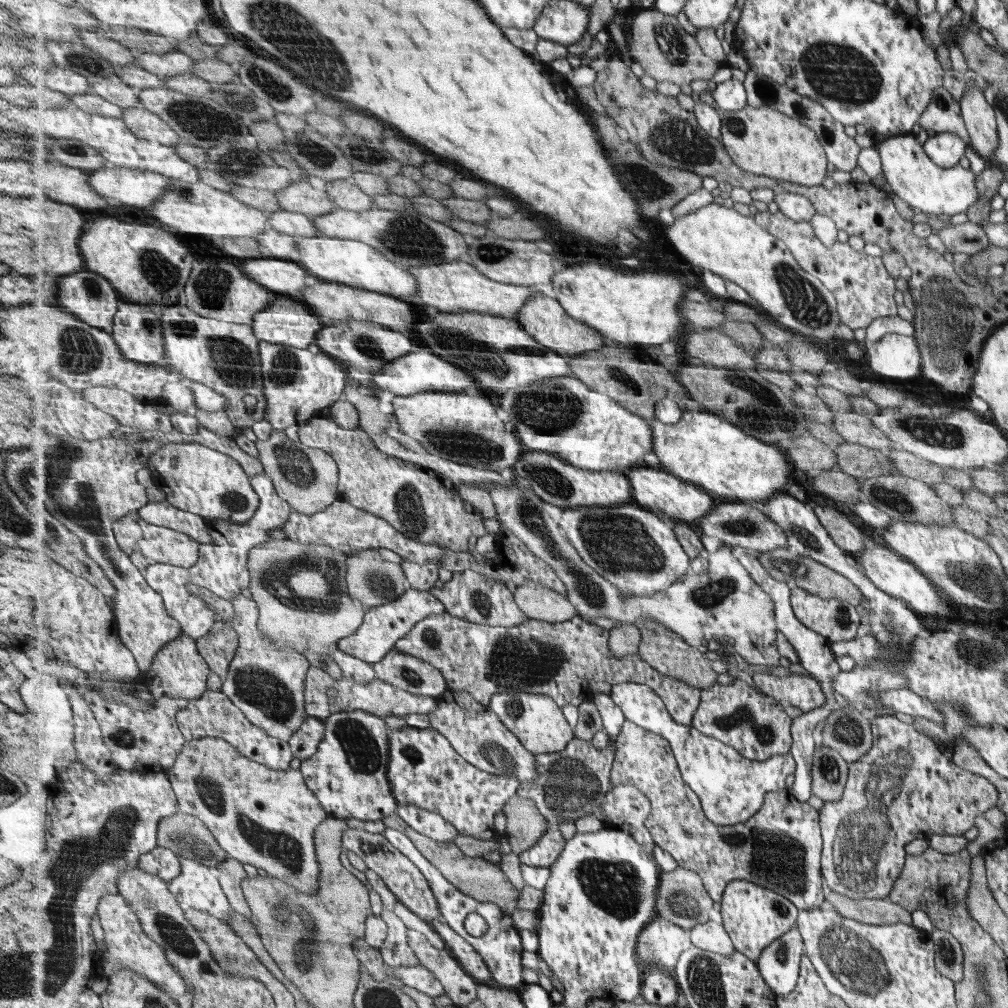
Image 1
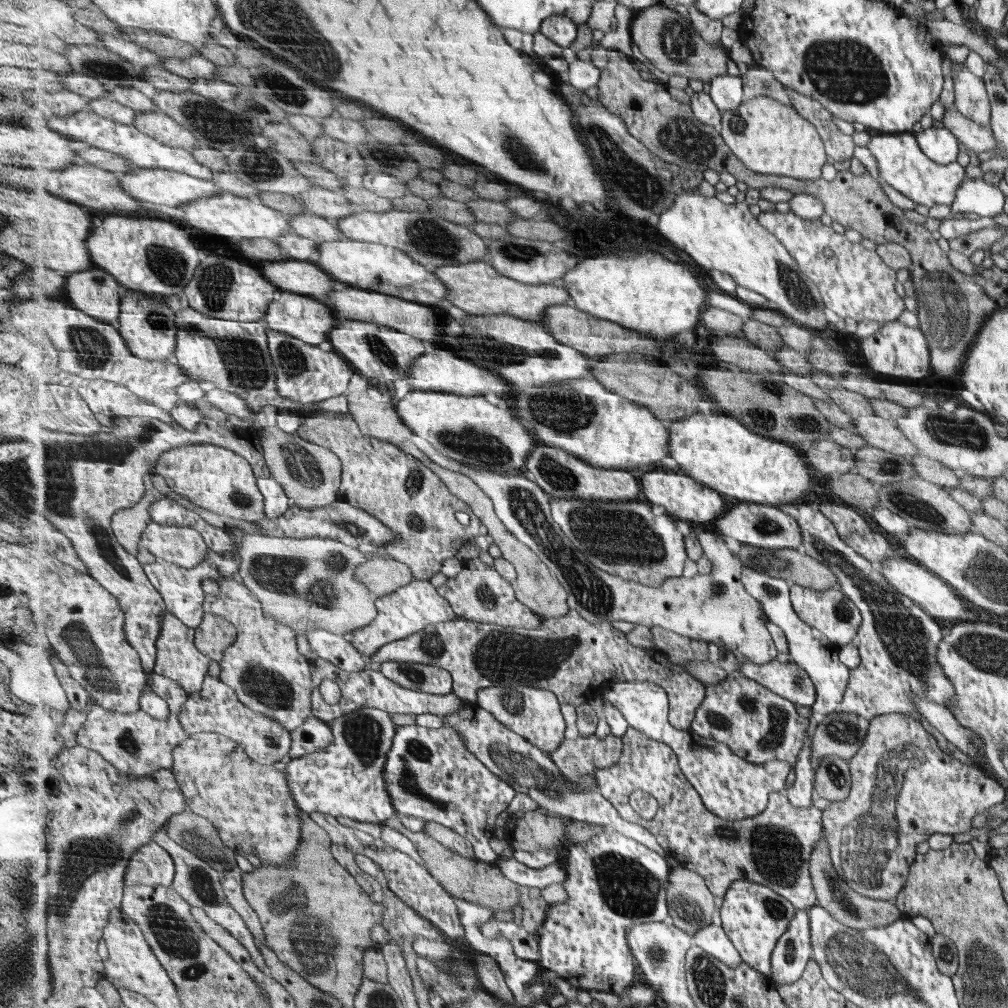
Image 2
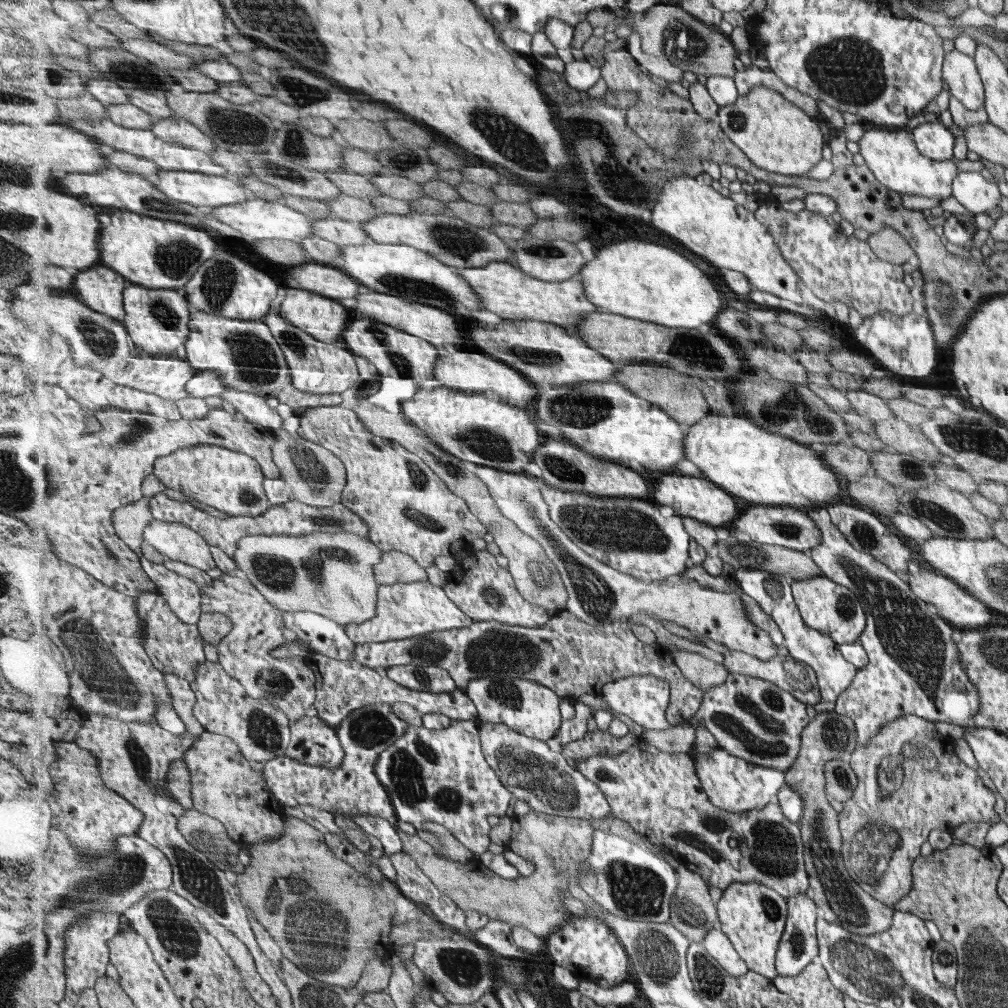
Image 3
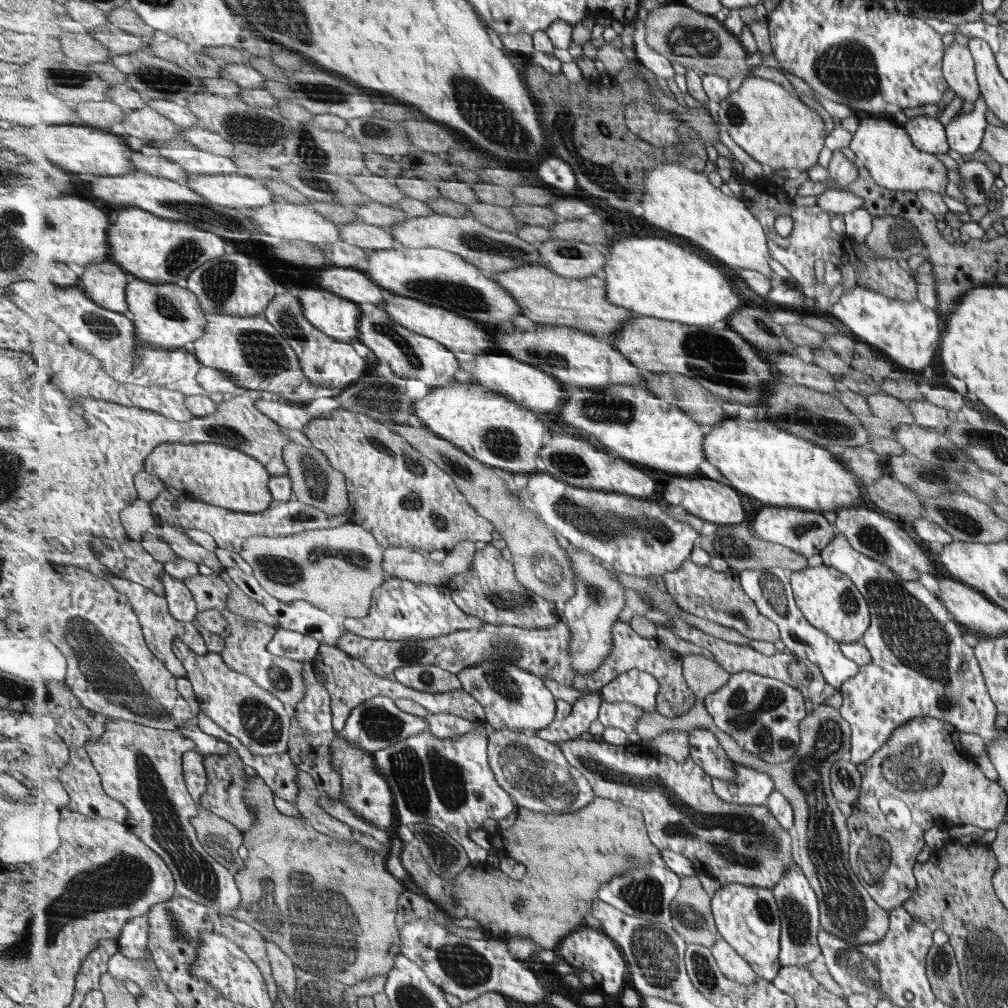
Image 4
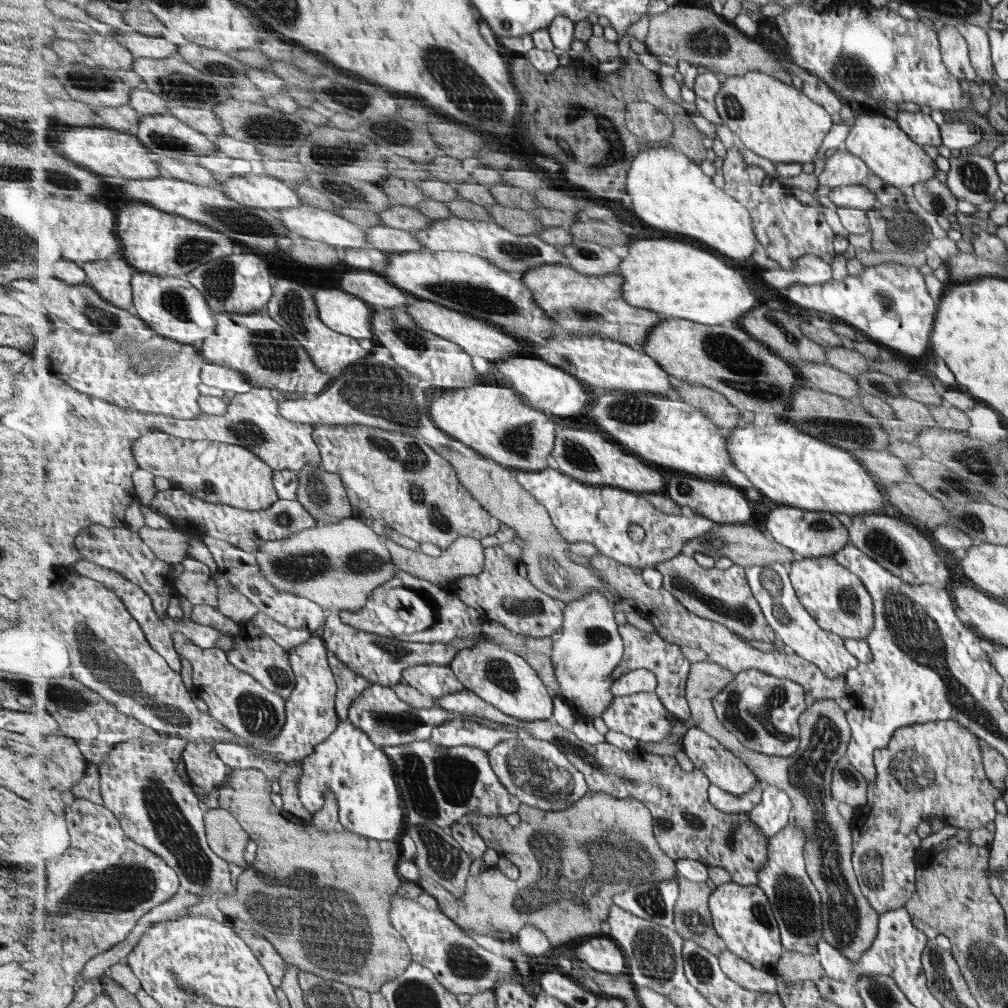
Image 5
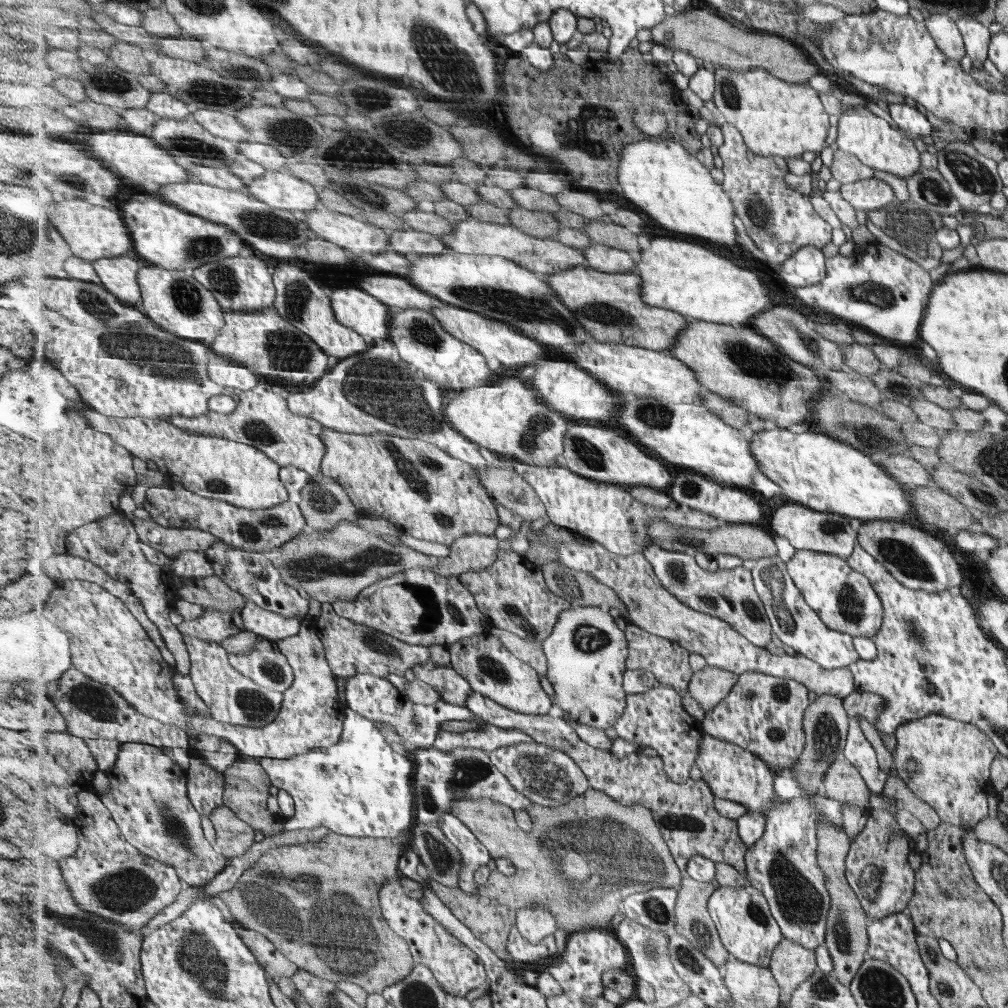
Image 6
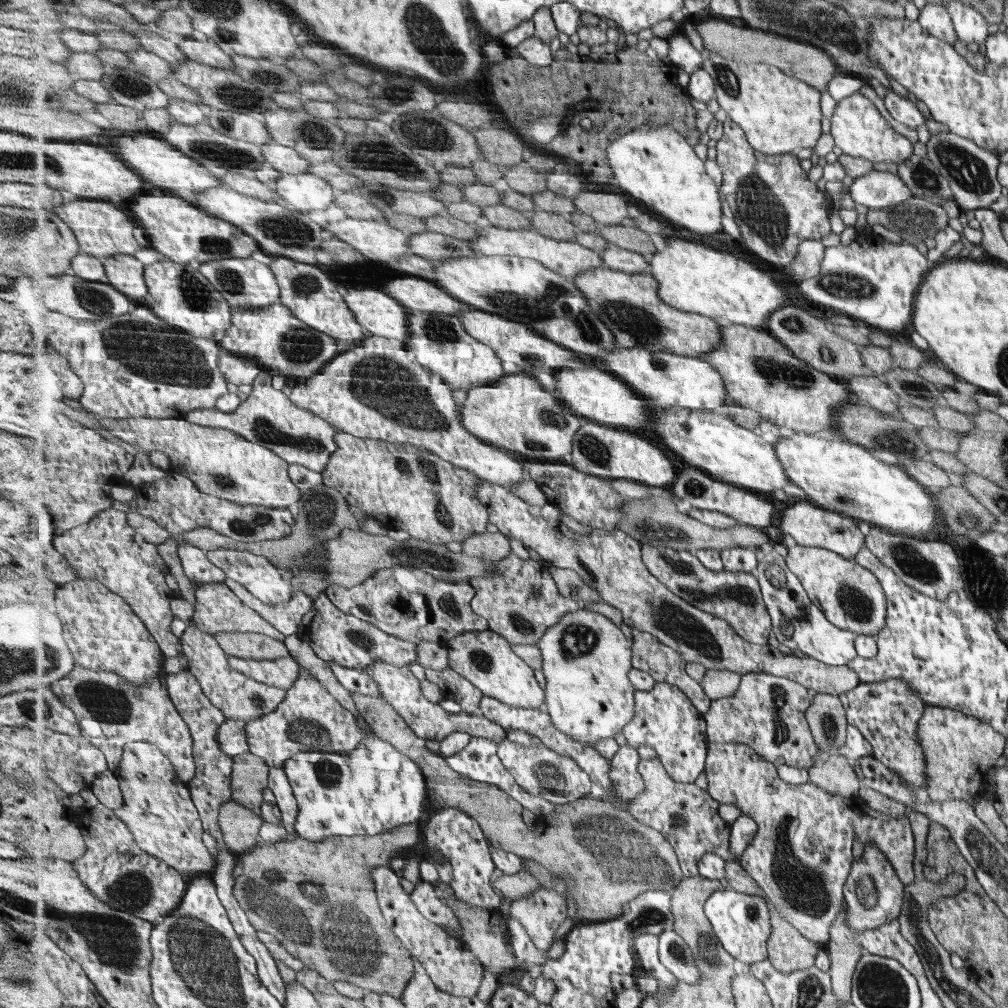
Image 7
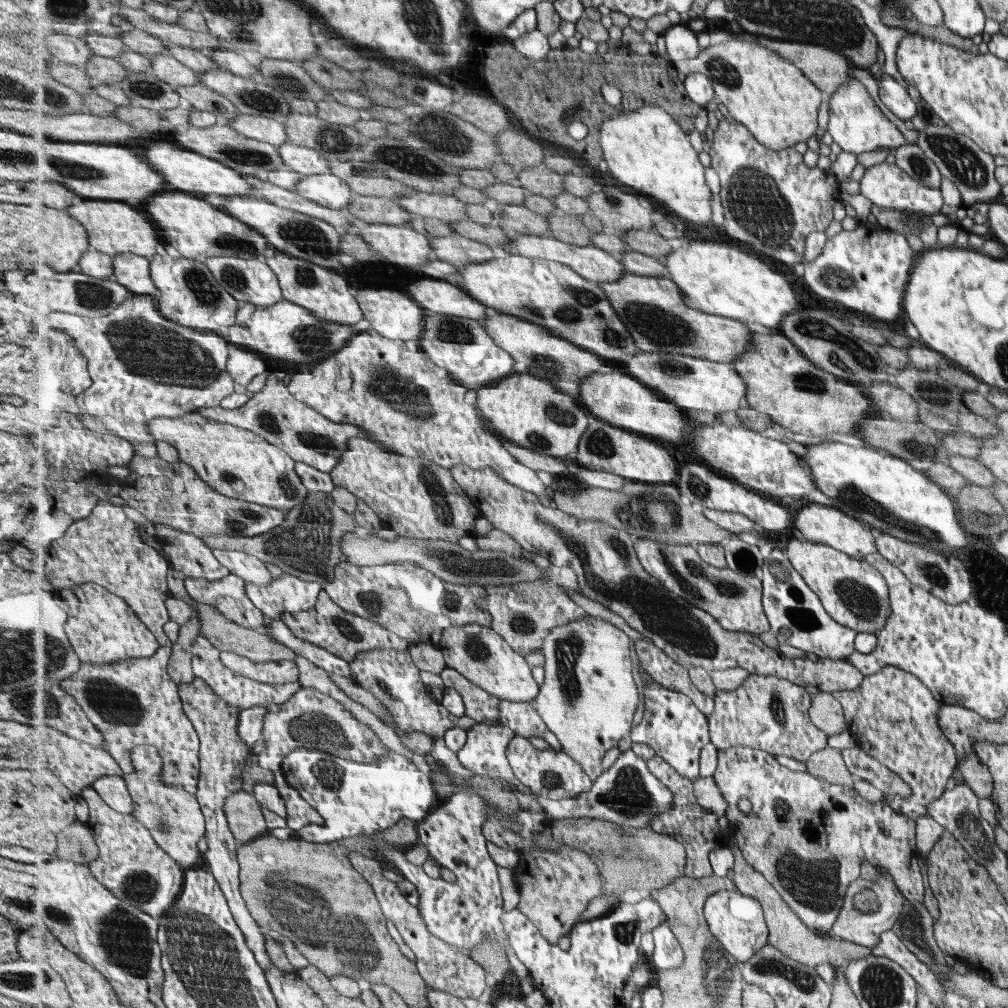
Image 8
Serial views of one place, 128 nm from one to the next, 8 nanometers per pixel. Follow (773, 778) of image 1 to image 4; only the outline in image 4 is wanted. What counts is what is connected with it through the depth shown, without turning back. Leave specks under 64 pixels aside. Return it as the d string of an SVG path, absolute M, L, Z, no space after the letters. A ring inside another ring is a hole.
M633 669L610 682L600 695L609 702L630 702L653 712L659 706L659 694L660 682L654 674ZM734 762L738 778L734 782L713 778L714 791L719 798L735 805L765 805L775 792L775 781L766 772L759 772Z

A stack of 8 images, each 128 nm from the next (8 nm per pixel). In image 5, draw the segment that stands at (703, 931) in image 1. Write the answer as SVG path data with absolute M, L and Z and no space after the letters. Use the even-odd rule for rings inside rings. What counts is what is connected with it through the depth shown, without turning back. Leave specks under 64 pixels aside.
M726 948L718 956L723 972L738 982L743 988L757 992L761 995L777 995L778 980L776 975L758 970L743 958L737 957L731 950Z

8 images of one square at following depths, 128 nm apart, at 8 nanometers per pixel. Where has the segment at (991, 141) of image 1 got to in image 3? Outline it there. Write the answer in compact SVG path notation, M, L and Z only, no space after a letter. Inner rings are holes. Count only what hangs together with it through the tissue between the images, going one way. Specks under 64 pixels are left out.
M955 49L947 52L943 61L942 75L943 80L947 83L945 88L965 110L977 111L984 107L982 82L971 57L965 56Z

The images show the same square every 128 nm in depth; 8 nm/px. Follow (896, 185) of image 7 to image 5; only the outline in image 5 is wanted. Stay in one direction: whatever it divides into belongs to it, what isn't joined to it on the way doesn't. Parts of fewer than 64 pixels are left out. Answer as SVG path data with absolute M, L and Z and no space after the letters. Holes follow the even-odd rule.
M865 185L836 186L828 197L837 208L856 208L868 212L878 206L877 193Z

